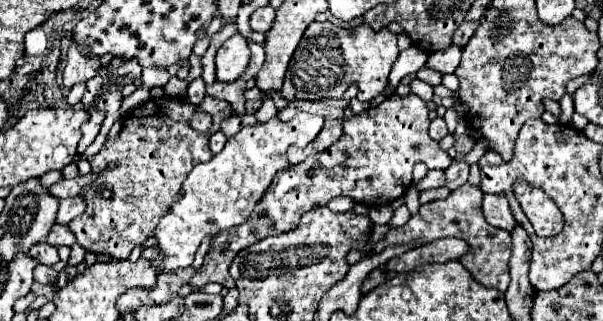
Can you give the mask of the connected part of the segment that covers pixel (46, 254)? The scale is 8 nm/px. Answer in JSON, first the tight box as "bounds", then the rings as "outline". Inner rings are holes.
{"bounds":[29,242,59,266],"outline":[[[47,242],[35,244],[35,248],[31,248],[29,254],[31,254],[33,258],[37,258],[41,264],[49,264],[49,266],[53,266],[53,264],[59,260],[57,248],[51,246],[51,244],[47,244]]]}

